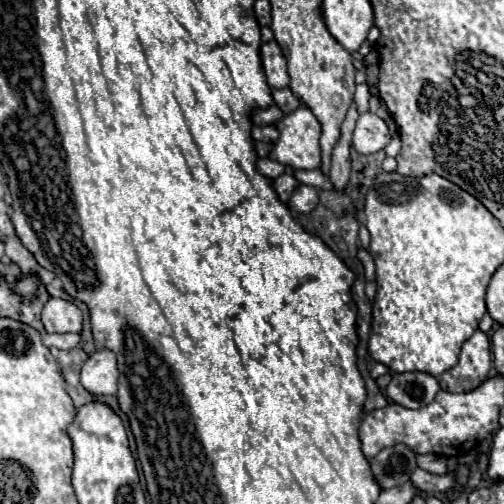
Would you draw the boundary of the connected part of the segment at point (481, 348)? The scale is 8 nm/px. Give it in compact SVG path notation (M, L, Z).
M476 330L472 338L464 342L458 364L440 376L440 386L448 392L474 390L488 378L490 368L490 340L484 332Z

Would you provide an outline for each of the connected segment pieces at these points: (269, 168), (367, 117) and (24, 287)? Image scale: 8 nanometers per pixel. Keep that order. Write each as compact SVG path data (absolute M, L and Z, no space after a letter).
M260 158L258 160L258 170L264 174L264 176L268 176L268 178L278 178L282 172L284 172L284 166L280 164L280 162L276 162L276 160L272 160L272 158Z
M364 112L356 122L354 140L352 140L354 150L358 154L374 154L384 150L388 142L390 142L390 132L384 120L372 112Z
M26 278L22 282L16 284L16 290L26 298L26 300L32 300L34 294L36 294L36 278Z

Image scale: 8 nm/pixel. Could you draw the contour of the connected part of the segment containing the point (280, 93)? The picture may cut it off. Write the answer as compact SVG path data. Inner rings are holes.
M282 88L282 90L272 90L272 98L274 98L274 104L284 112L284 114L290 114L292 110L304 106L294 94L290 88Z

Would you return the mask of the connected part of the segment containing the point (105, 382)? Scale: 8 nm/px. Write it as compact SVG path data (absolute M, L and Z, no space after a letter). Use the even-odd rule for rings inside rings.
M96 350L82 366L80 384L92 396L110 396L116 394L116 382L116 356L110 350Z

